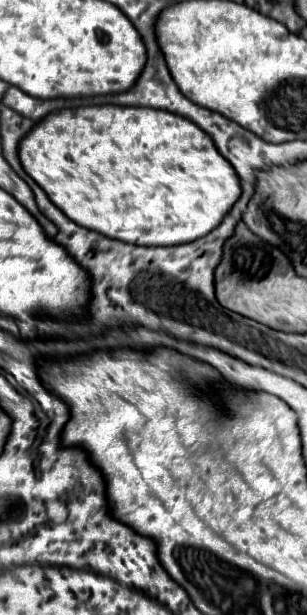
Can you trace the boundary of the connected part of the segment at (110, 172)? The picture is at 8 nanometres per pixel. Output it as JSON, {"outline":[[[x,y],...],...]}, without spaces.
{"outline":[[[78,106],[78,108],[64,108],[54,110],[48,116],[44,116],[18,144],[18,158],[26,174],[44,190],[48,192],[48,198],[76,224],[86,226],[88,230],[96,230],[108,238],[118,238],[122,242],[138,244],[138,246],[176,246],[186,244],[196,238],[206,236],[210,230],[214,230],[226,212],[234,206],[234,202],[240,196],[240,180],[236,172],[230,168],[230,162],[220,156],[214,142],[210,142],[210,136],[202,132],[194,122],[166,112],[166,110],[154,110],[154,108],[134,108],[134,106]]]}

